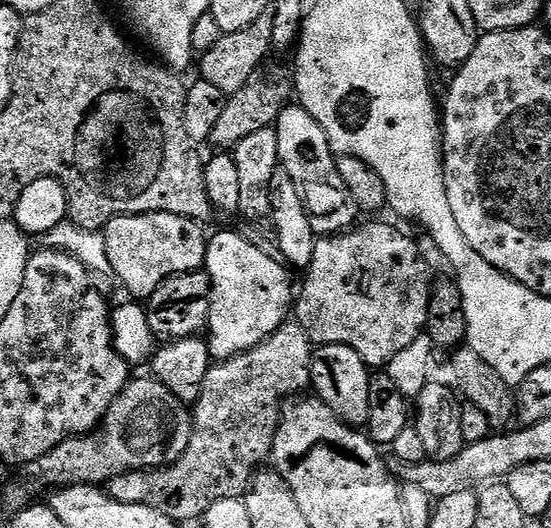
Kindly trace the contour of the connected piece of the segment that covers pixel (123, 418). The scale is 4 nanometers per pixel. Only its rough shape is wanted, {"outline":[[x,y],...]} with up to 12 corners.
{"outline":[[132,378],[102,423],[25,471],[46,489],[106,485],[189,449],[193,411]]}

